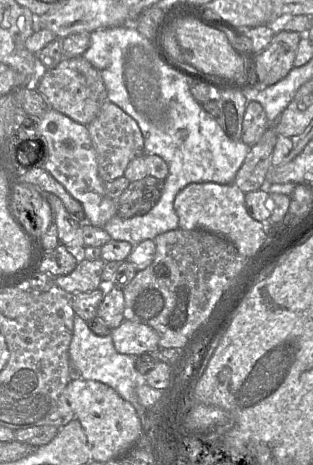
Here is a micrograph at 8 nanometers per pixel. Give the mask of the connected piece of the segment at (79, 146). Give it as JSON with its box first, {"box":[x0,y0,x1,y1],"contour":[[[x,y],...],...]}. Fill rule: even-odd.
{"box":[29,108,119,228],"contour":[[[48,108],[48,110],[40,117],[36,131],[38,133],[40,146],[41,142],[45,146],[45,154],[42,160],[35,161],[39,155],[38,153],[33,160],[30,160],[29,164],[33,164],[33,166],[37,168],[44,168],[48,171],[74,199],[82,204],[86,221],[93,226],[103,228],[112,217],[117,215],[119,204],[117,204],[117,200],[112,200],[105,194],[105,183],[102,181],[98,173],[96,152],[93,148],[87,125],[75,122],[68,116],[52,108]]]}

